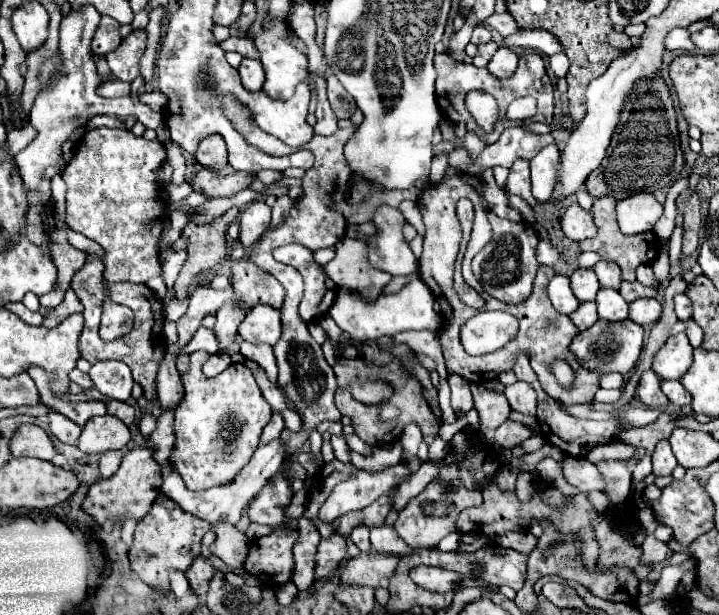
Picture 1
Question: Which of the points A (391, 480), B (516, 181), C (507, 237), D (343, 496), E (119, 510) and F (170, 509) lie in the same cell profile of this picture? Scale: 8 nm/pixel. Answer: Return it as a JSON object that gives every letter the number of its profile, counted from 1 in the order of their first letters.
{"A":1,"B":2,"C":3,"D":1,"E":4,"F":5}

